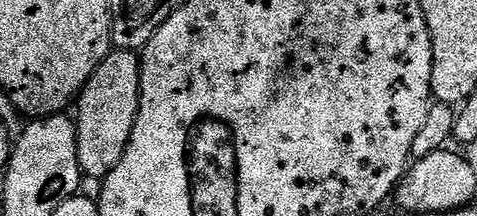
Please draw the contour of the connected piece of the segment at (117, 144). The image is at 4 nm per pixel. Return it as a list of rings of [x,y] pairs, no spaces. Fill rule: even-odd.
[[[114,49],[103,59],[100,67],[96,67],[96,71],[78,94],[78,162],[85,176],[105,179],[116,167],[116,163],[120,163],[138,114],[141,65],[137,52]]]

